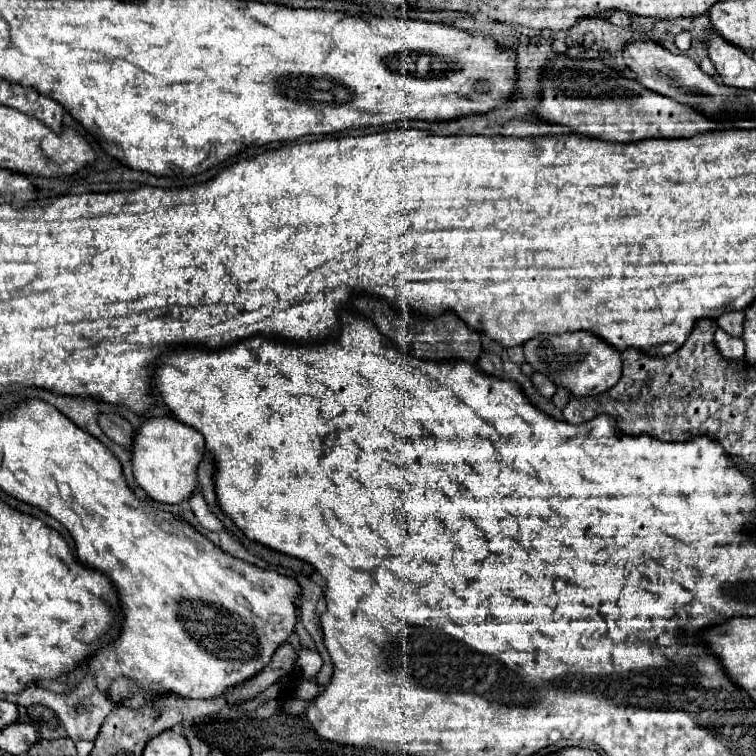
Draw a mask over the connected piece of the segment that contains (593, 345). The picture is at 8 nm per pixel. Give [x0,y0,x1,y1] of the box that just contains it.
[524,332,622,396]

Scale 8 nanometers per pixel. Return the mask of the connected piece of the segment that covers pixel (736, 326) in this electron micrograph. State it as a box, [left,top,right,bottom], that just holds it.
[716,312,744,338]

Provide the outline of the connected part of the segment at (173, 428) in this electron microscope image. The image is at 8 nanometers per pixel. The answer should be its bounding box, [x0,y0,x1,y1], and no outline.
[132,418,206,504]

